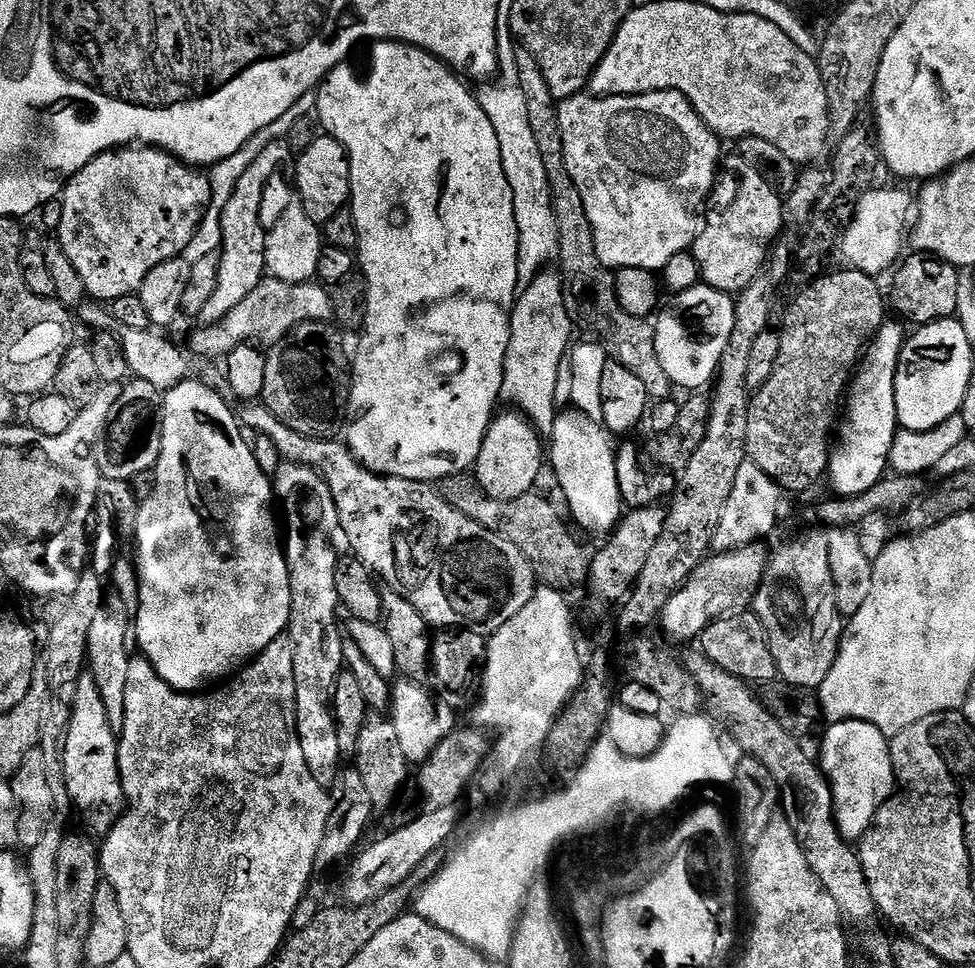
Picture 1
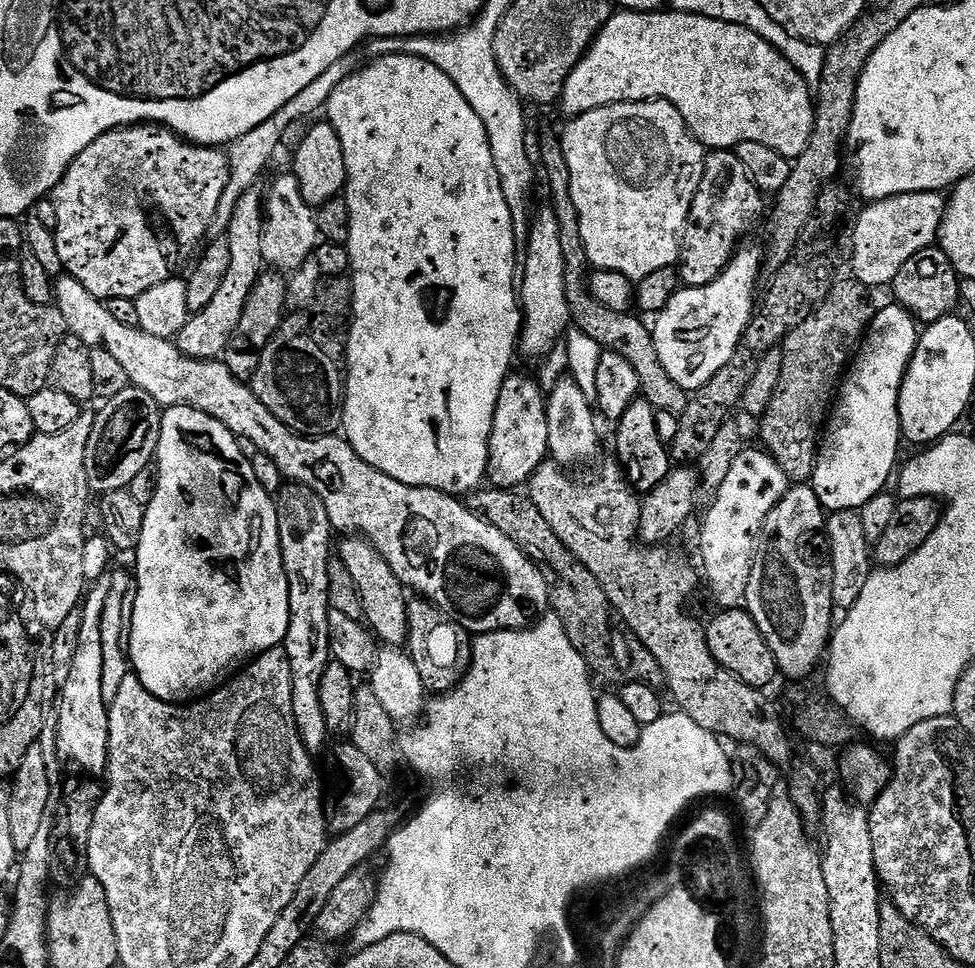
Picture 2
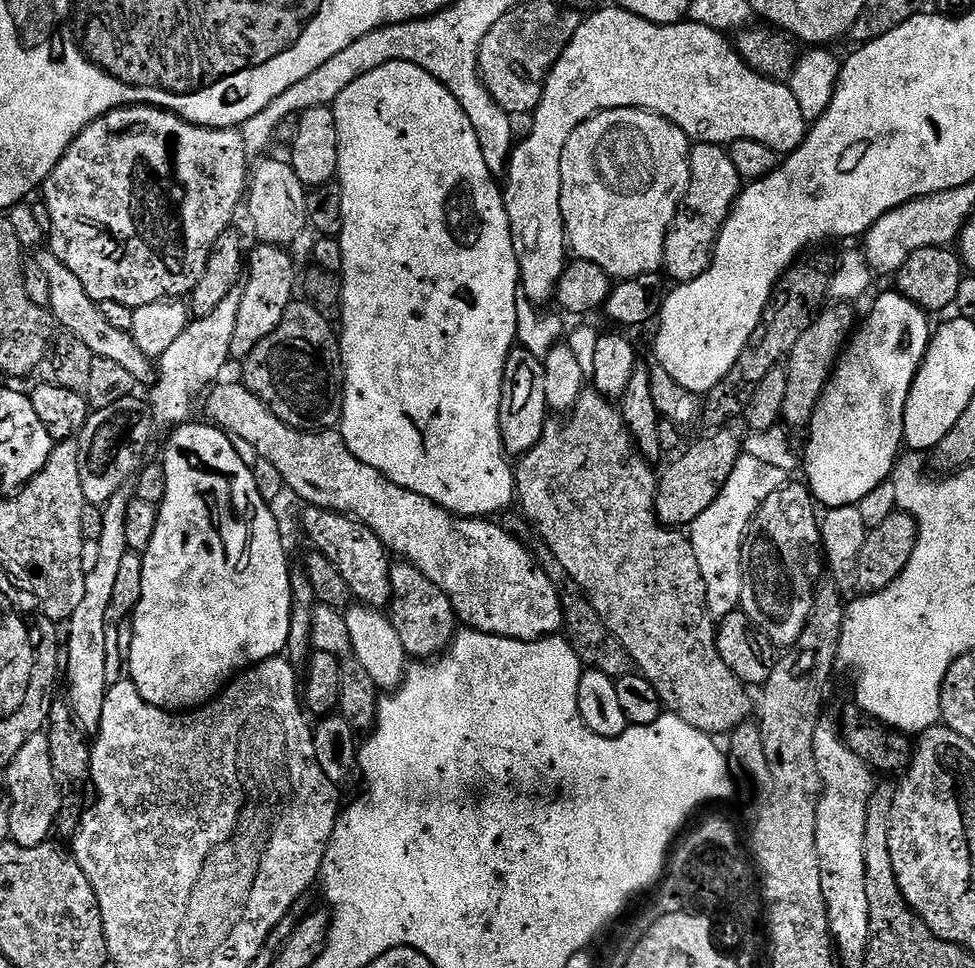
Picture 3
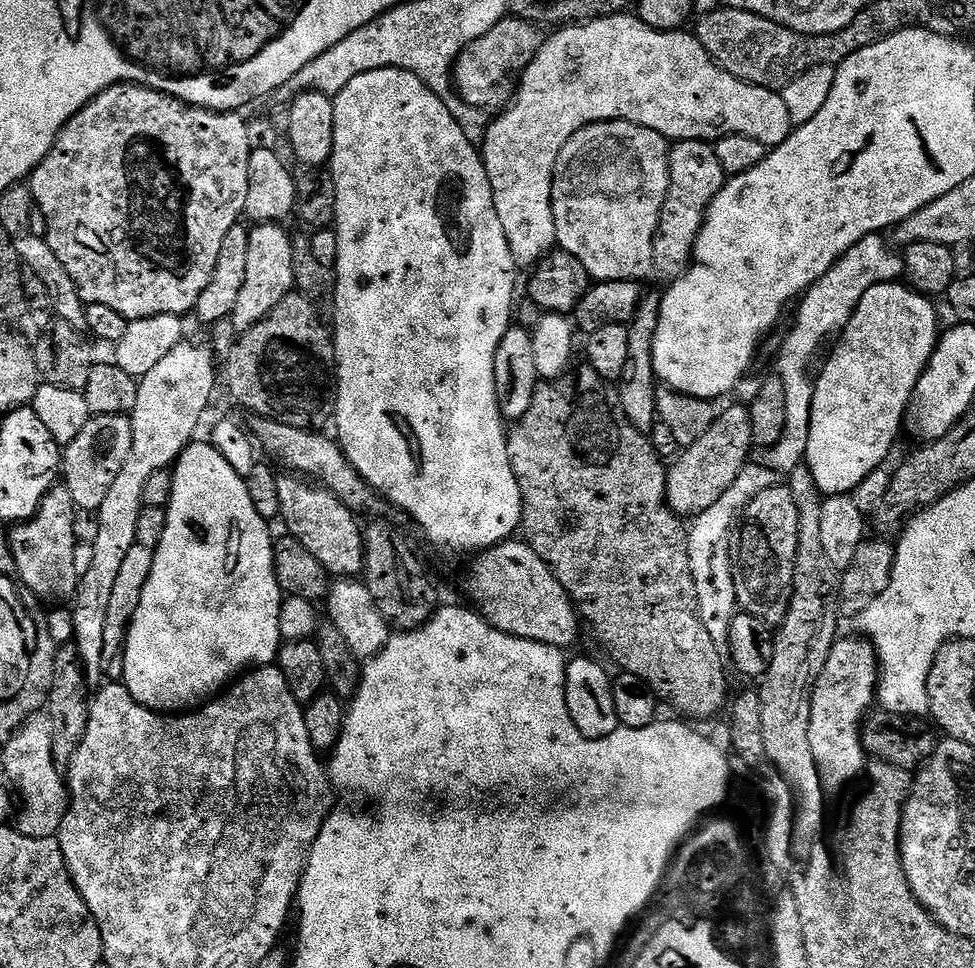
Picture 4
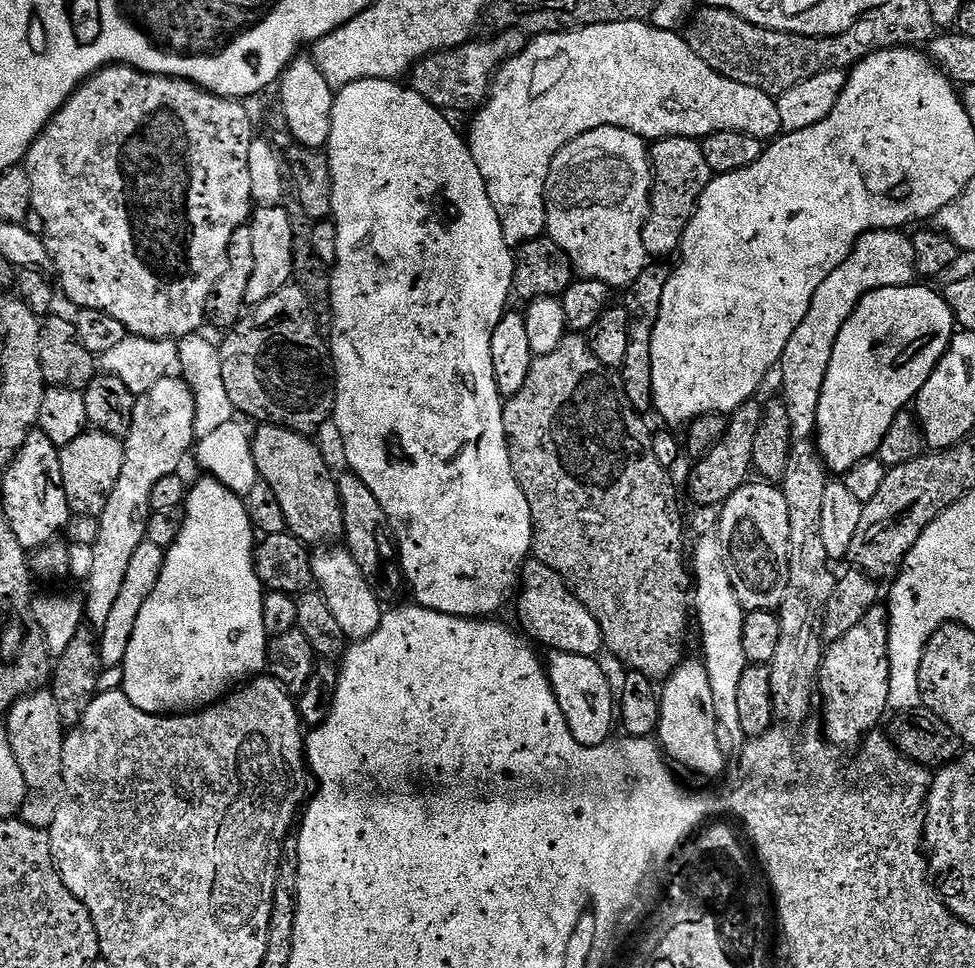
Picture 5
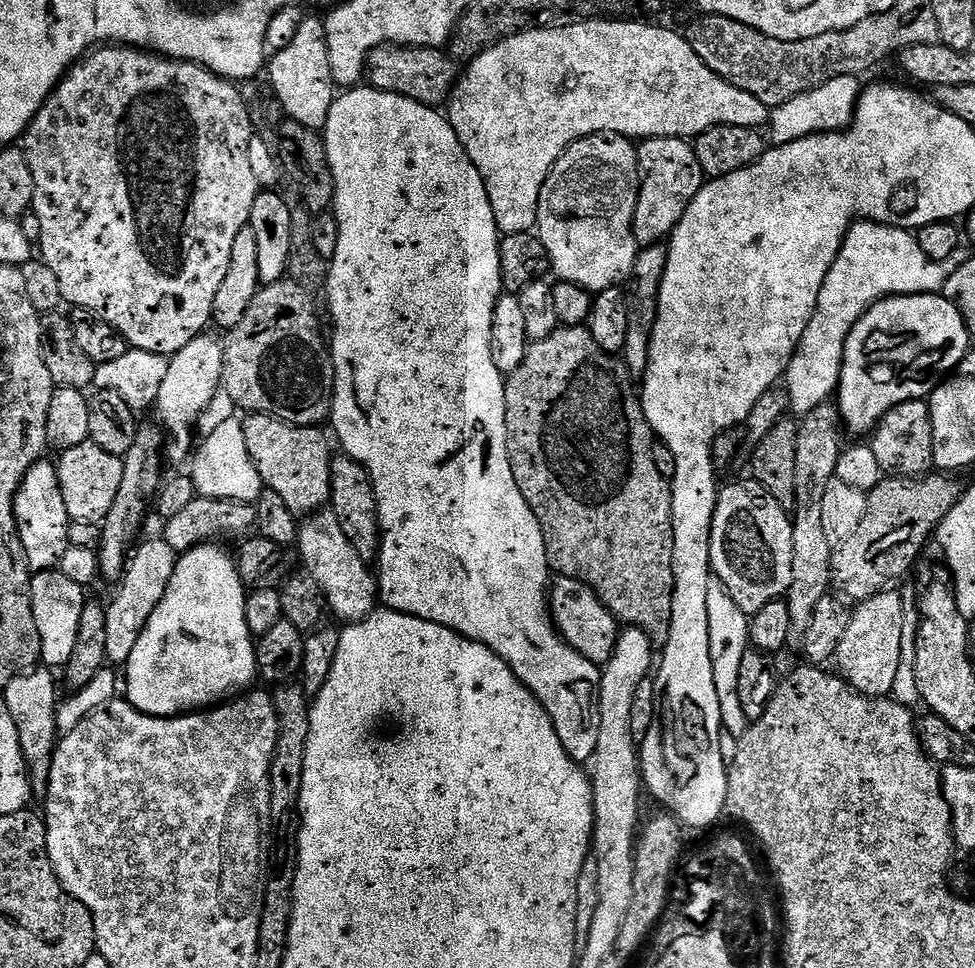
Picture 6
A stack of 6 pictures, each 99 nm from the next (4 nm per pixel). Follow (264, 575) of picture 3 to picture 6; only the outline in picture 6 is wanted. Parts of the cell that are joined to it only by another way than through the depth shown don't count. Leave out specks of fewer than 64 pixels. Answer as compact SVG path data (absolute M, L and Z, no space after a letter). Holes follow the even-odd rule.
M205 542L198 545L197 548L192 548L190 551L183 553L177 559L174 576L170 578L170 586L166 586L166 594L162 594L162 602L158 602L154 614L150 614L150 620L146 622L146 630L142 630L142 638L138 638L134 651L130 653L126 665L126 671L128 671L126 699L128 703L135 706L140 712L146 713L147 716L179 716L191 713L193 710L207 710L227 701L229 698L235 697L237 694L243 693L251 685L248 683L252 679L255 681L258 676L256 670L256 644L254 643L252 631L248 629L248 623L246 622L247 601L248 592L242 578L239 576L238 569L236 569L235 559L231 555L228 557L216 545L216 542Z

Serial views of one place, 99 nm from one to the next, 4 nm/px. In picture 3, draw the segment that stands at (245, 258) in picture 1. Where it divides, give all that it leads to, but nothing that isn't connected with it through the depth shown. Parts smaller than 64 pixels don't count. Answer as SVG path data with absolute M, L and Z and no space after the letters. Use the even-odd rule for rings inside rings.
M239 287L230 290L230 294L226 294L226 298L215 307L214 314L193 319L188 328L178 334L170 350L158 357L158 375L151 385L153 388L150 395L152 418L157 425L189 423L193 419L192 407L196 399L200 395L201 399L206 390L221 379L220 371L230 364L230 341L234 339L234 322L238 322L240 294Z

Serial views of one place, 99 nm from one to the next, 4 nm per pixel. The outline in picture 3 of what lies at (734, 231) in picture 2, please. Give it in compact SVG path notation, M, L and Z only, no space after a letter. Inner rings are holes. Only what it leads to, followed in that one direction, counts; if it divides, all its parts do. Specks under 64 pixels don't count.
M693 143L688 153L688 161L690 186L686 190L680 209L672 219L664 243L662 268L667 279L676 284L690 282L708 269L712 260L712 249L717 236L720 235L720 227L728 220L728 213L732 211L732 206L742 191L740 175L738 170L734 170L734 162L730 162L727 147Z

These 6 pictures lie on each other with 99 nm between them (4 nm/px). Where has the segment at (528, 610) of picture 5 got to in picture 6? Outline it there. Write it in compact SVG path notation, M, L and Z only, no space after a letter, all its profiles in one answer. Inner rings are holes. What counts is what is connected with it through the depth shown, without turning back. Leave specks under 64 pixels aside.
M556 576L550 584L548 611L552 614L552 623L560 633L561 640L565 640L571 648L578 650L582 658L598 666L608 663L616 645L618 621L600 601L598 594L590 590L590 586L569 576Z

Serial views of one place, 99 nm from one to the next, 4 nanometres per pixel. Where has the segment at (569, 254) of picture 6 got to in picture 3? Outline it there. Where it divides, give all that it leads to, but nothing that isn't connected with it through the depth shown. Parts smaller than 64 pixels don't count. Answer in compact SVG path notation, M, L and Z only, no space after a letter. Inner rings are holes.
M615 108L609 112L599 112L589 120L583 120L570 134L570 142L566 142L566 150L562 150L562 218L564 219L564 234L569 249L576 251L575 255L581 260L594 262L607 276L617 281L629 280L647 272L660 272L664 262L664 243L668 228L676 211L680 209L686 190L690 186L690 162L688 153L690 141L687 134L671 120L662 118L656 112L647 112L645 108Z

